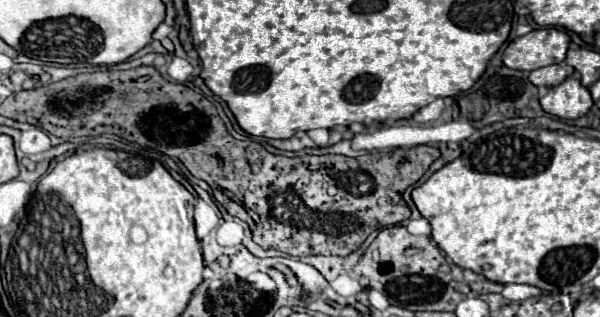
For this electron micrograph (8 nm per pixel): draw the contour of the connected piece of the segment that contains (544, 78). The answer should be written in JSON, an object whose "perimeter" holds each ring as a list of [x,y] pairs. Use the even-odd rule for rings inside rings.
{"perimeter":[[[555,63],[555,65],[547,65],[531,71],[529,81],[537,87],[553,87],[571,75],[573,75],[573,69],[567,63]]]}

